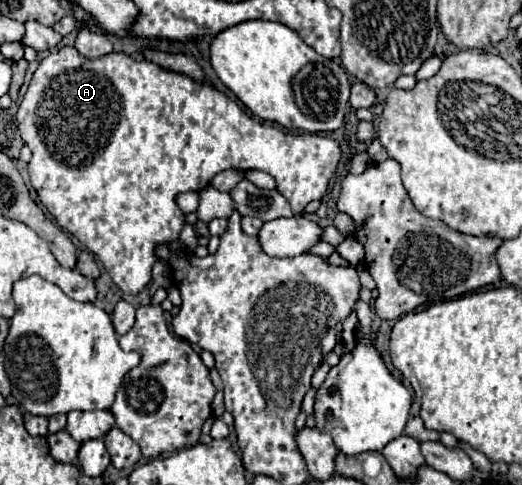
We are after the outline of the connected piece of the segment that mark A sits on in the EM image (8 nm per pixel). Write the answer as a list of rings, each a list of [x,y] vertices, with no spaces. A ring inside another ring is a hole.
[[[74,45],[52,51],[39,64],[22,97],[16,121],[22,141],[32,151],[28,173],[42,205],[62,229],[98,255],[114,283],[130,295],[140,293],[152,279],[154,247],[176,241],[184,227],[184,215],[176,205],[178,193],[202,191],[216,173],[230,167],[260,169],[276,179],[276,189],[300,215],[310,201],[324,197],[342,157],[342,149],[332,137],[290,133],[272,123],[258,123],[210,85],[200,85],[150,61],[136,61],[126,53],[88,59]]]

